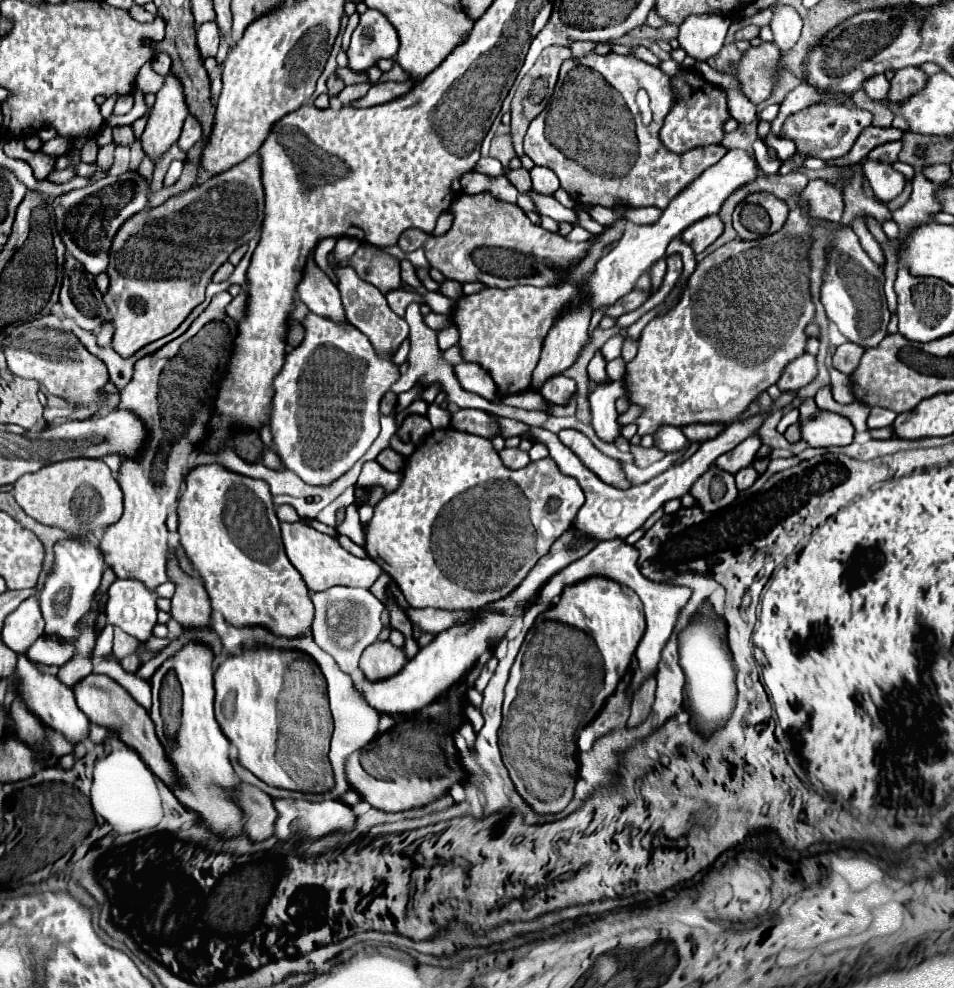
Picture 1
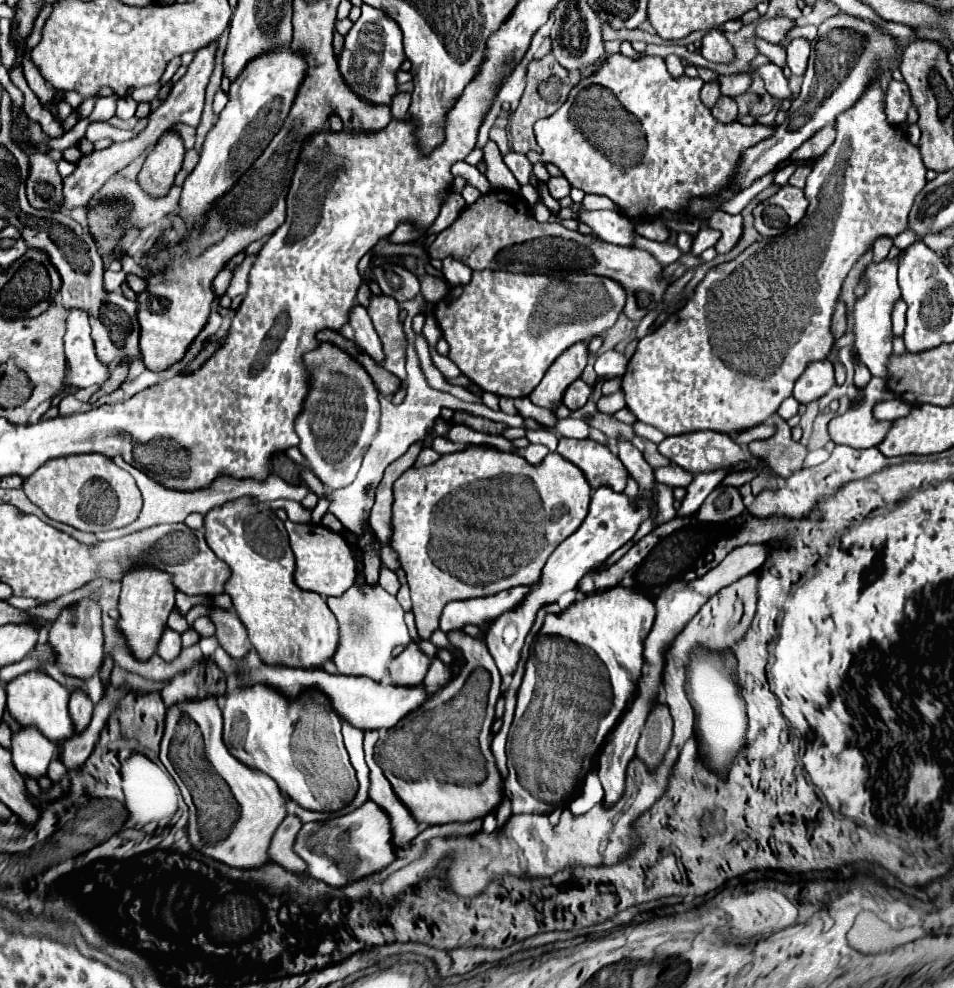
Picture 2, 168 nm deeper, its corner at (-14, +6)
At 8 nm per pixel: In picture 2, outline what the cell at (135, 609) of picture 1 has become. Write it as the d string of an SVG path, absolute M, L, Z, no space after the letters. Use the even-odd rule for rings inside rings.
M166 625L166 631L162 633L162 639L158 641L158 655L164 661L172 661L178 653L180 653L182 645L180 645L180 633L176 633L174 629L170 629Z

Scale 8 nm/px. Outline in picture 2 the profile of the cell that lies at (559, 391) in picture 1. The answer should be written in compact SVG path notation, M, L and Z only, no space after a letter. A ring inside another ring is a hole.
M576 379L576 381L566 389L562 401L564 401L564 405L566 405L568 409L576 411L576 409L580 409L580 407L586 405L590 393L592 393L592 387L590 387L588 383L584 383L582 379Z

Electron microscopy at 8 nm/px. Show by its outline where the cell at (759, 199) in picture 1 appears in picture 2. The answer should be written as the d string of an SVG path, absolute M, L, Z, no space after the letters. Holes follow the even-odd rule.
M784 185L776 195L768 197L764 203L766 205L776 205L776 207L784 209L790 227L796 225L804 217L806 209L808 209L808 201L806 201L802 189L792 187L792 185Z

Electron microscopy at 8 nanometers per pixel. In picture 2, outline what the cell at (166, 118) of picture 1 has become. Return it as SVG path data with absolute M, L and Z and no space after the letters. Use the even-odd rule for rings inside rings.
M170 127L170 131L166 131L158 139L138 175L138 181L144 187L144 191L148 191L154 199L166 195L174 183L176 173L182 167L184 153L186 149L182 137L178 135L176 127Z

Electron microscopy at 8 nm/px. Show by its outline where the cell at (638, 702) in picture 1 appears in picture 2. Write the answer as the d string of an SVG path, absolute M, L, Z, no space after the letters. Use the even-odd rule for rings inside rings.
M656 703L646 719L644 731L640 735L638 747L636 747L636 757L642 759L650 769L654 769L668 743L672 737L672 719L670 719L670 709L666 703Z

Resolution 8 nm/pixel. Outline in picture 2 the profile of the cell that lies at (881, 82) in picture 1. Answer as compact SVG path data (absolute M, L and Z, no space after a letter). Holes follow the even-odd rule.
M892 79L886 91L886 117L892 125L904 123L906 121L906 111L912 105L910 101L910 91L904 81Z

